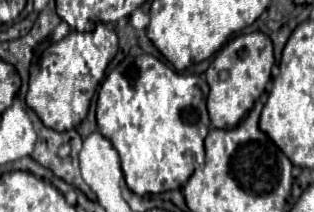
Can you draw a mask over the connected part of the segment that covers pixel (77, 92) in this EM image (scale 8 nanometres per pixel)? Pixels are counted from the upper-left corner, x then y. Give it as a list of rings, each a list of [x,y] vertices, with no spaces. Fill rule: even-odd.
[[[98,23],[94,31],[78,33],[72,31],[62,41],[50,45],[36,67],[30,71],[30,87],[26,95],[26,105],[36,111],[42,123],[56,131],[76,129],[86,117],[90,101],[104,79],[104,71],[118,51],[118,37],[108,25]]]

